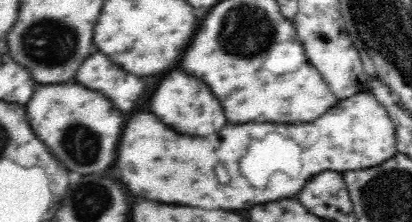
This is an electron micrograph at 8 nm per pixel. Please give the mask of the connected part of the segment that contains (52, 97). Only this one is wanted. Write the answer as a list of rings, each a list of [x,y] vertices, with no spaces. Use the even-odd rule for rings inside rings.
[[[48,84],[36,90],[26,110],[36,136],[70,172],[90,174],[114,162],[126,122],[107,96],[80,84]]]

